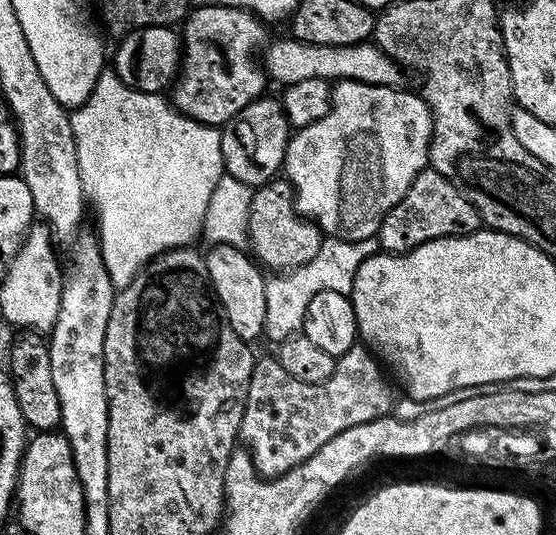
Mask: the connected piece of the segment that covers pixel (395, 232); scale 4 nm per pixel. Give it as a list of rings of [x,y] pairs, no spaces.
[[[426,168],[414,176],[406,196],[386,212],[375,239],[381,251],[390,254],[409,254],[427,242],[439,238],[451,238],[461,234],[475,234],[481,229],[482,219],[478,208],[466,200],[464,190],[451,182],[442,172]]]

